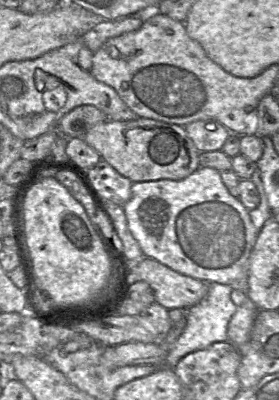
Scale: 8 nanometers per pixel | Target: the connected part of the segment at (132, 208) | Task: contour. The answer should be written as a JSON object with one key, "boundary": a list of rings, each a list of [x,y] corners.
{"boundary":[[[199,167],[181,180],[160,179],[134,182],[131,198],[123,205],[129,230],[138,241],[143,254],[183,275],[202,280],[228,284],[246,293],[246,303],[237,308],[228,325],[228,340],[237,348],[247,343],[258,308],[247,296],[248,262],[259,231],[249,211],[239,198],[232,196],[223,183],[220,173],[210,167]]]}

